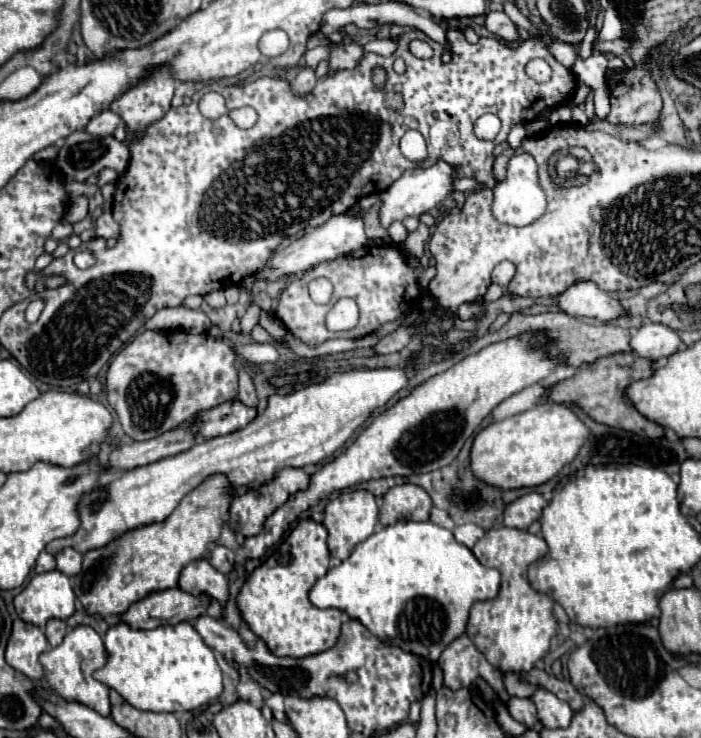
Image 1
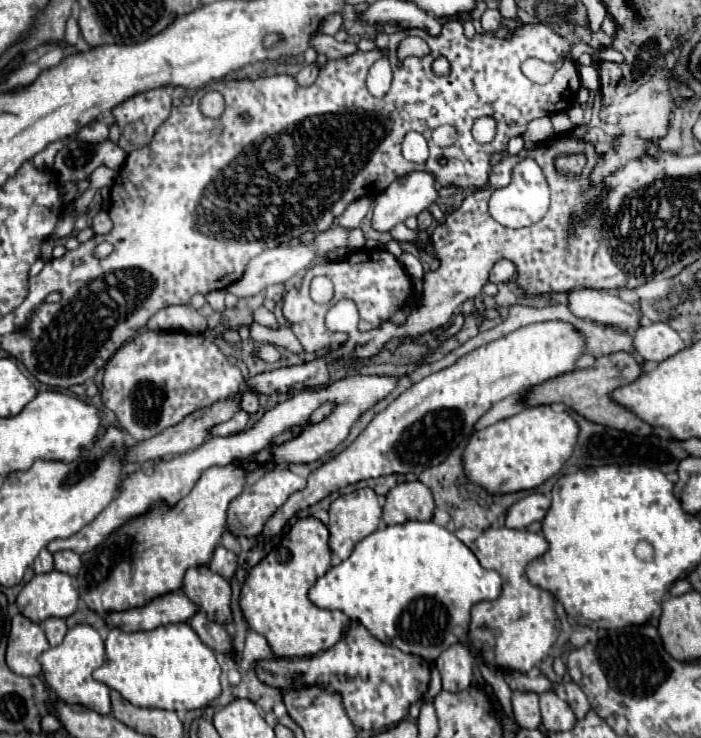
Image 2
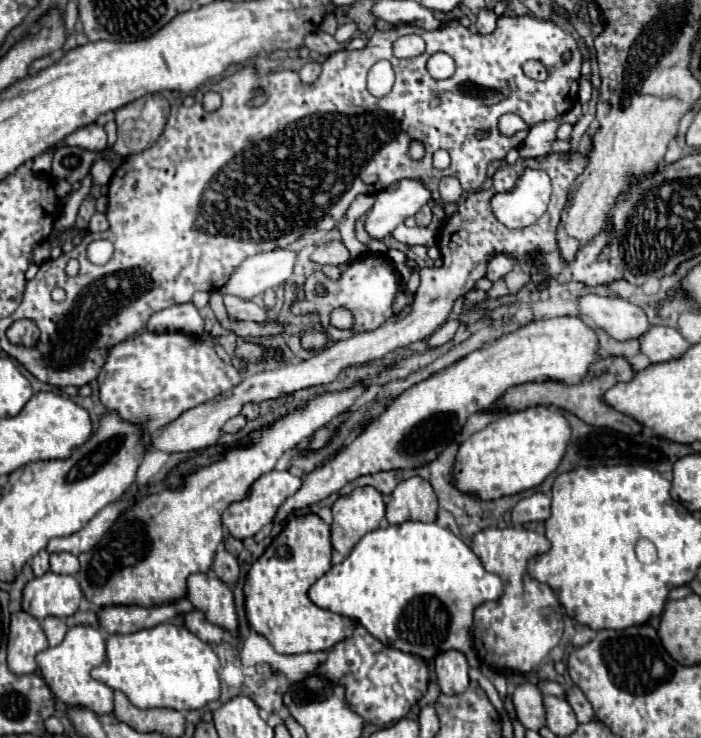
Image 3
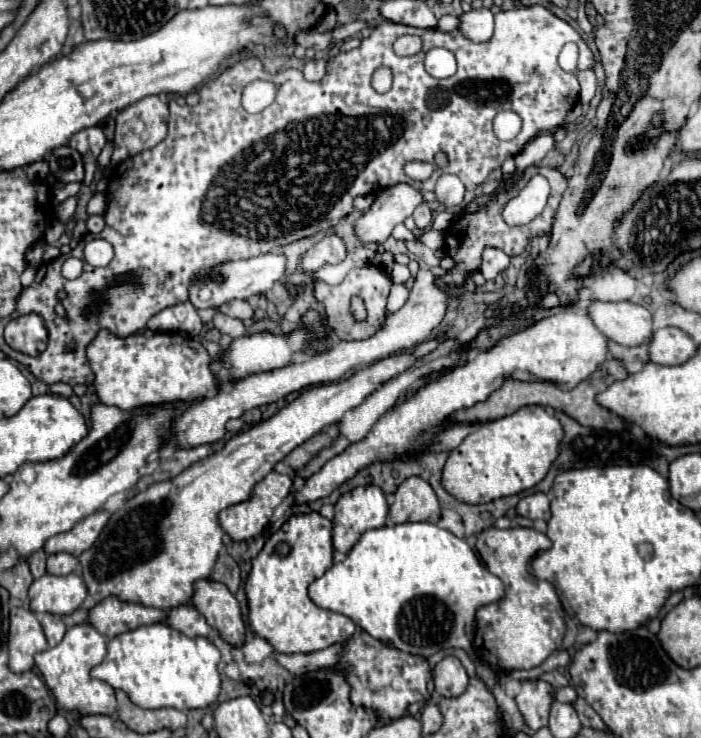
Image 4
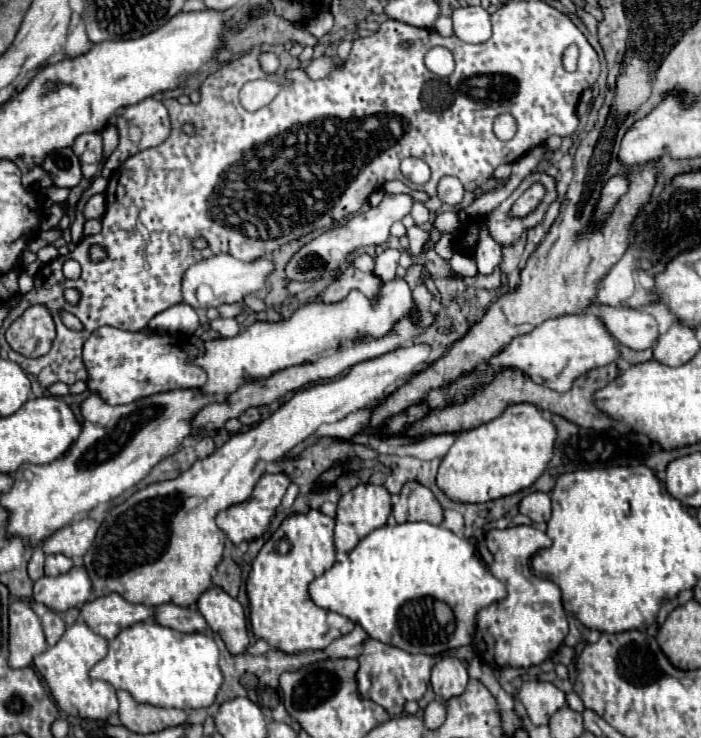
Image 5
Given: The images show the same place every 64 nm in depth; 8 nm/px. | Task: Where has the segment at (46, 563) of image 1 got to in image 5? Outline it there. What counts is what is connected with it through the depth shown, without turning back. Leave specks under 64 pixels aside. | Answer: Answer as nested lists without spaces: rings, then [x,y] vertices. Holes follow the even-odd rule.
[[[36,548],[30,556],[30,562],[28,562],[28,576],[32,582],[36,582],[38,578],[44,576],[42,568],[44,568],[44,552],[42,552],[42,548]]]

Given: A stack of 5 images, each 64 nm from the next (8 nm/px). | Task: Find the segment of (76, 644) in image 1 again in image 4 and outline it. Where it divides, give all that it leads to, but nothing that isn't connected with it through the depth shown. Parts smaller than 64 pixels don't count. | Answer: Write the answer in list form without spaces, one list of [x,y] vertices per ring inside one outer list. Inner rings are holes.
[[[78,624],[66,630],[58,646],[36,654],[34,660],[60,708],[68,712],[78,712],[82,716],[90,716],[90,714],[110,716],[116,712],[114,688],[102,680],[90,678],[90,670],[96,664],[100,664],[104,656],[106,656],[106,638],[98,634],[90,624]]]

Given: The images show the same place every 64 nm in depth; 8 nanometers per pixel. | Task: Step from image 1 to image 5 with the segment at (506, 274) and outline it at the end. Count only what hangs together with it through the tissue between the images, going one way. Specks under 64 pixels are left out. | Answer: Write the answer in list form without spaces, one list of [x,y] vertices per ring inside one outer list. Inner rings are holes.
[[[486,224],[480,226],[480,234],[478,234],[478,242],[474,248],[474,258],[478,262],[478,270],[482,274],[490,274],[492,270],[496,270],[502,262],[502,248],[500,244],[490,236]]]

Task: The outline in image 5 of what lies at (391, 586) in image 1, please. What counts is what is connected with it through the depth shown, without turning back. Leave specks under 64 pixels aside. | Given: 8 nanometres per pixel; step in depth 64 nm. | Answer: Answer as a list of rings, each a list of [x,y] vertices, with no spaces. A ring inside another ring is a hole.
[[[404,522],[394,526],[386,524],[362,538],[346,562],[336,562],[320,578],[310,582],[310,598],[316,606],[360,624],[374,640],[412,654],[440,654],[472,642],[478,610],[504,600],[506,586],[492,576],[466,538],[458,538],[450,530],[428,522]]]

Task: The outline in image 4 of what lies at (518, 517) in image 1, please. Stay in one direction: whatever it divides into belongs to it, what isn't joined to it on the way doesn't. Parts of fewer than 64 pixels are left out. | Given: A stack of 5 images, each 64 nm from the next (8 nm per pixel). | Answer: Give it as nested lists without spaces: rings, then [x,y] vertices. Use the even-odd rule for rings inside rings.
[[[534,492],[518,502],[516,512],[530,520],[550,520],[550,498],[544,492]]]

